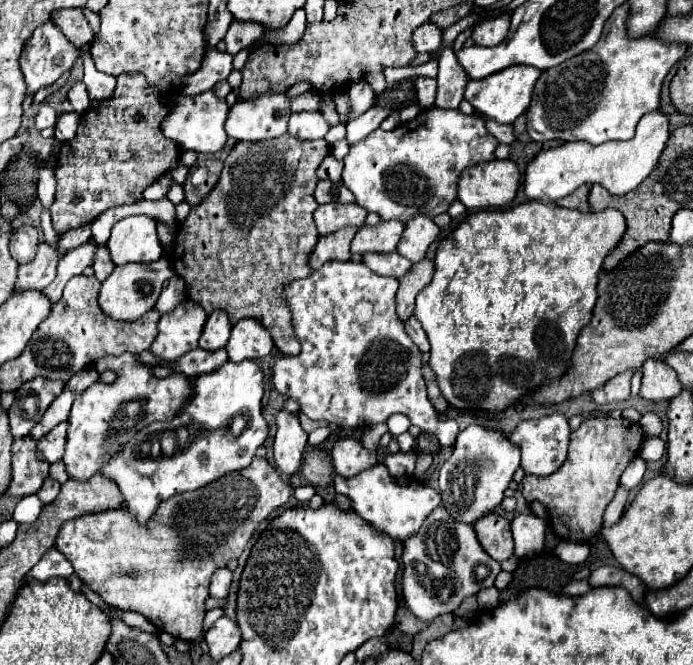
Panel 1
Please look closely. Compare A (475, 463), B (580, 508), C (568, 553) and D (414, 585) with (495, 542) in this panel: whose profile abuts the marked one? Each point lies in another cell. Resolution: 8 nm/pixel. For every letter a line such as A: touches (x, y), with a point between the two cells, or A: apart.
A: touches (483, 517)
B: apart
C: apart
D: touches (482, 547)

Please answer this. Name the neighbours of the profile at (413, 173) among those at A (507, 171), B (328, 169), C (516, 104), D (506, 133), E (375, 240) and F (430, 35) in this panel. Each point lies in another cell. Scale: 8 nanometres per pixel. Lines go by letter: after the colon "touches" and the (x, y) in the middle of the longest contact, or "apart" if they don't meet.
A: touches (465, 169)
B: touches (342, 170)
C: touches (481, 114)
D: touches (491, 133)
E: touches (393, 219)
F: apart

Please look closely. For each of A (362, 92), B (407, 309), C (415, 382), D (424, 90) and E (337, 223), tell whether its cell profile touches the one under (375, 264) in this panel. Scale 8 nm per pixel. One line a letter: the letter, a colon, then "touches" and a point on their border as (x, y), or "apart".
A: apart
B: touches (408, 272)
C: touches (378, 273)
D: apart
E: apart

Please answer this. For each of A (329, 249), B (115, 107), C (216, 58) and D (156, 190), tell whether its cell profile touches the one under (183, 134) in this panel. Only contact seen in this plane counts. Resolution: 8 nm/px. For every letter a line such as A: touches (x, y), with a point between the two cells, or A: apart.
A: apart
B: touches (162, 130)
C: touches (194, 94)
D: apart

